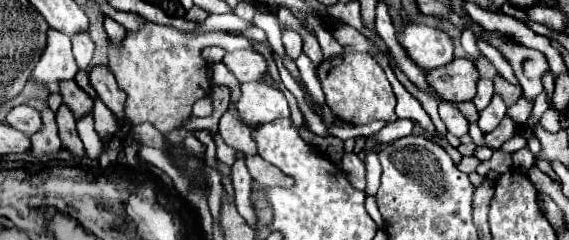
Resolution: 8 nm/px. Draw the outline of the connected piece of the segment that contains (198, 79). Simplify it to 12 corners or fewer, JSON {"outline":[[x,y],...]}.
{"outline":[[147,22],[109,44],[131,124],[185,124],[211,90],[205,46],[251,48]]}

